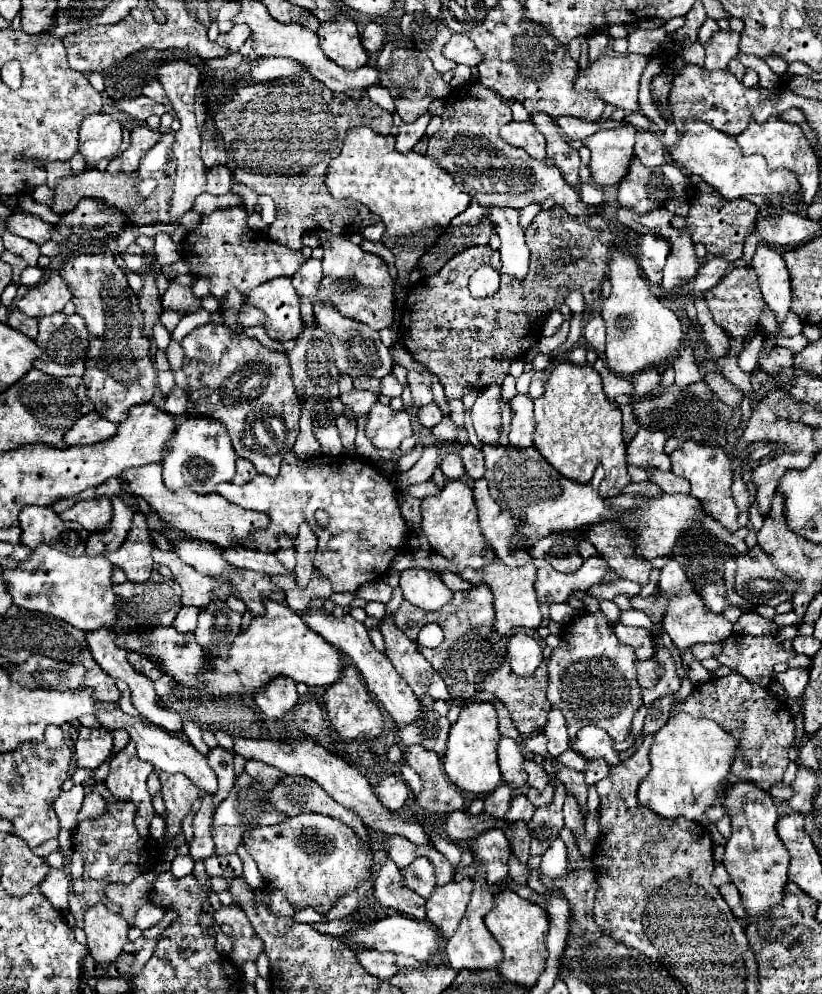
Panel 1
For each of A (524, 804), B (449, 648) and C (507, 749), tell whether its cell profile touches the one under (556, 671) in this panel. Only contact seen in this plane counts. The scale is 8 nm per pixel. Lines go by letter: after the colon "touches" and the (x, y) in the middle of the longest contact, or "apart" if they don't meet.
A: apart
B: touches (547, 680)
C: apart

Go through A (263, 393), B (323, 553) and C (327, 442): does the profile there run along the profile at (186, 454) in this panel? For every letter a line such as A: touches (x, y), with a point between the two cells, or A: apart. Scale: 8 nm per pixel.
A: touches (225, 429)
B: touches (221, 482)
C: apart

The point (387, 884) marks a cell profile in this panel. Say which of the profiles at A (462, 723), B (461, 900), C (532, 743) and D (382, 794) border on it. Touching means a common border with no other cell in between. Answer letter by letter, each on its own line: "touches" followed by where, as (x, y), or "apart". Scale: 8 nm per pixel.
A: apart
B: touches (425, 908)
C: apart
D: apart

